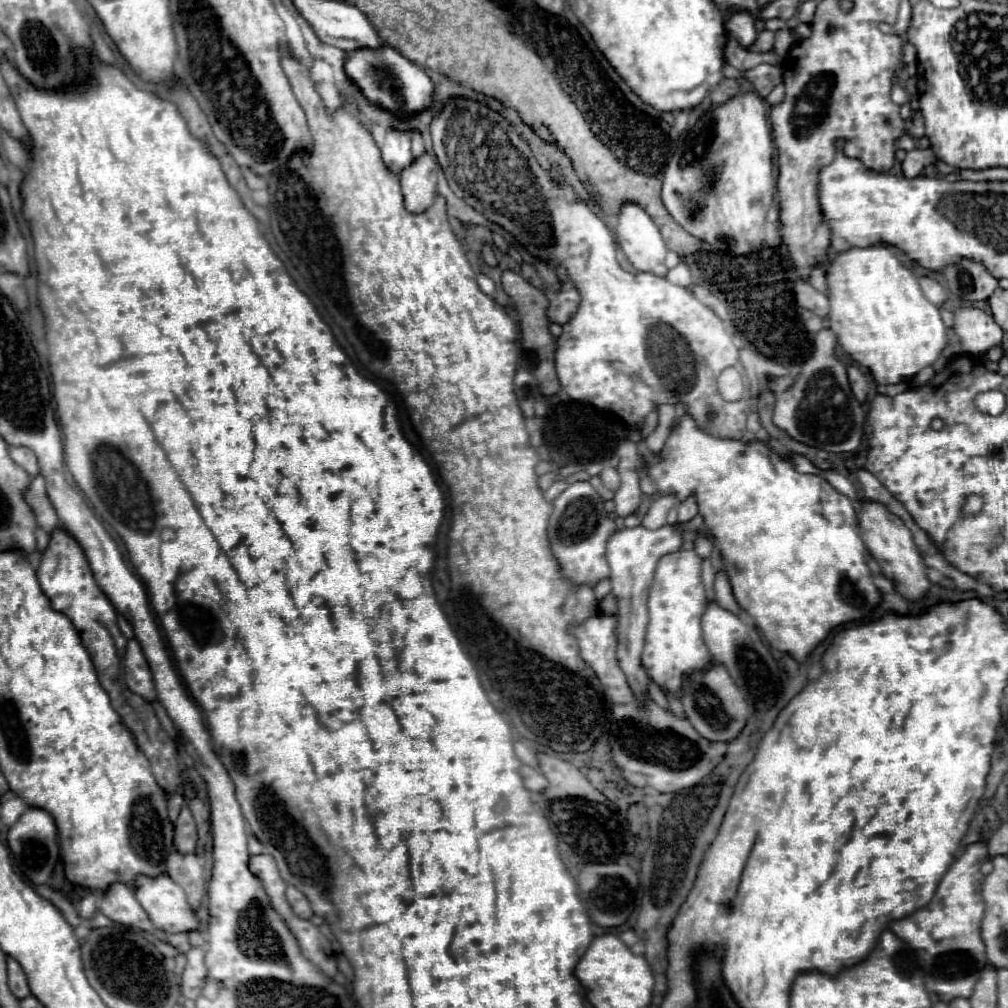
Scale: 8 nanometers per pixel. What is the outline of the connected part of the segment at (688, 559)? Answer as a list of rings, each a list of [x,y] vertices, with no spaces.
[[[679,550],[659,560],[655,568],[653,586],[649,592],[649,624],[645,634],[643,666],[649,678],[671,696],[681,698],[683,676],[693,670],[705,670],[713,662],[701,632],[701,616],[707,606],[705,588],[701,582],[703,558],[695,550]]]

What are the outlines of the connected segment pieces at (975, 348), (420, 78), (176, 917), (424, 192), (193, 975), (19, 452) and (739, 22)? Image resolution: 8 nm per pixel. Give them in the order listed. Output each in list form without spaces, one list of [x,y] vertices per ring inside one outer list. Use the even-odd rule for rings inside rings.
[[[959,308],[955,310],[955,332],[961,340],[963,354],[981,356],[993,346],[999,346],[1003,340],[1001,326],[993,320],[991,314],[979,308]]]
[[[387,44],[373,50],[365,48],[365,50],[349,52],[343,62],[343,70],[345,70],[345,76],[361,90],[361,94],[371,104],[391,112],[397,120],[409,120],[421,114],[423,110],[431,108],[435,84],[429,78],[429,74]]]
[[[167,874],[157,878],[139,876],[133,892],[157,928],[165,932],[189,932],[201,926],[183,888]]]
[[[423,154],[413,162],[411,168],[401,174],[401,194],[405,208],[413,214],[425,212],[437,196],[437,170],[439,164],[433,156]]]
[[[191,948],[185,956],[187,956],[187,966],[183,970],[181,992],[185,998],[195,1000],[201,994],[201,990],[205,986],[205,978],[207,978],[207,968],[203,962],[205,950],[203,948]]]
[[[19,446],[19,448],[9,448],[9,454],[11,454],[11,458],[13,458],[31,478],[39,476],[37,458],[35,458],[35,454],[33,454],[29,448],[23,448],[23,446]]]
[[[735,12],[727,16],[725,28],[727,28],[727,34],[735,38],[741,48],[749,48],[757,40],[757,30],[749,12]]]

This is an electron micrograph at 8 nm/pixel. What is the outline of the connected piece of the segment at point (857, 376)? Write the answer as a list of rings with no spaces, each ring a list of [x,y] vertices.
[[[849,368],[847,374],[849,374],[849,382],[851,382],[853,394],[857,396],[859,402],[865,402],[867,400],[867,390],[869,390],[869,384],[867,384],[865,374],[859,368]]]

